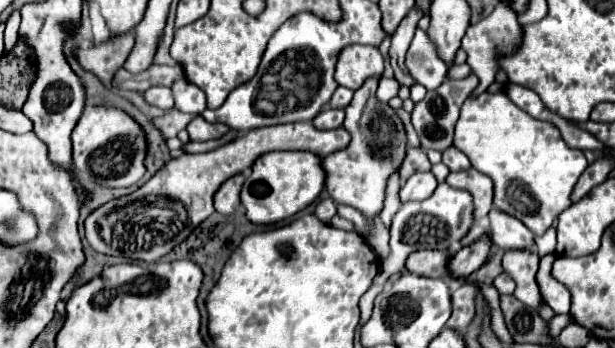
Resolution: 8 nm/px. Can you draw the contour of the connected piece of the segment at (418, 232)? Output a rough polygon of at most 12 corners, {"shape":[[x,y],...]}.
{"shape":[[440,183],[430,199],[406,201],[394,215],[388,259],[360,299],[370,319],[386,279],[410,253],[448,249],[464,237],[472,197]]}

